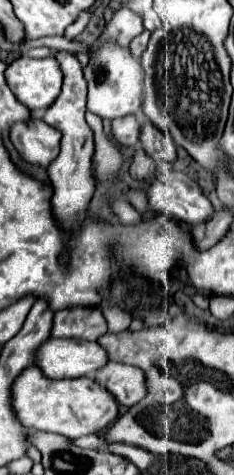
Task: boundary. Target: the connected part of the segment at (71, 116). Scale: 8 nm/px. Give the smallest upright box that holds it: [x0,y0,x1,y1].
[44,51,94,231]

